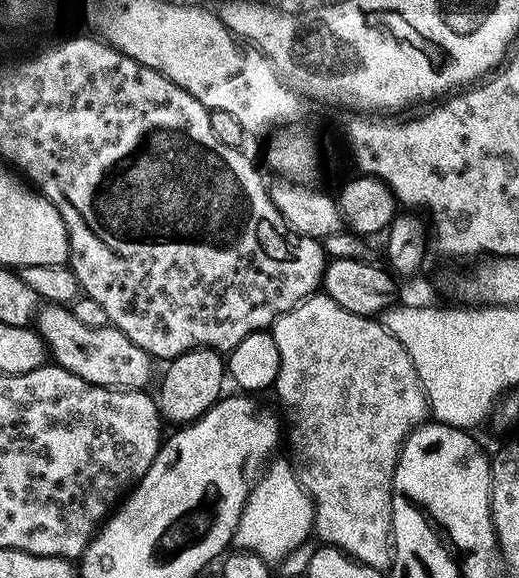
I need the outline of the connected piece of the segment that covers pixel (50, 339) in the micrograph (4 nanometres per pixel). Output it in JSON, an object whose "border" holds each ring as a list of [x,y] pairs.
{"border":[[[42,305],[35,318],[35,329],[56,365],[91,384],[118,390],[145,390],[153,378],[154,359],[133,344],[123,331],[112,325],[83,324],[68,305]]]}

